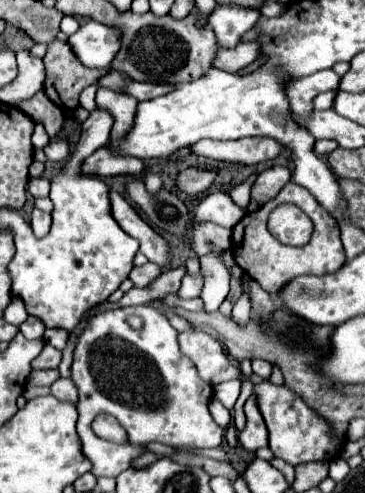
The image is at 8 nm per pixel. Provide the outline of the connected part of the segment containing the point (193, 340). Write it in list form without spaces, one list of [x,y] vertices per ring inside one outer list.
[[[198,329],[180,333],[178,343],[184,355],[188,355],[194,361],[198,375],[210,385],[236,378],[241,382],[250,380],[253,384],[263,381],[261,377],[254,374],[247,377],[238,367],[230,365],[226,355],[222,353],[222,345]]]

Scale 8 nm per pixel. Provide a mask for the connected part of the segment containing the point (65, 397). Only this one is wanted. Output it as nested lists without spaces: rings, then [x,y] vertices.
[[[58,379],[52,387],[50,393],[60,399],[60,401],[70,401],[70,403],[78,403],[78,391],[76,385],[72,383],[72,379]]]

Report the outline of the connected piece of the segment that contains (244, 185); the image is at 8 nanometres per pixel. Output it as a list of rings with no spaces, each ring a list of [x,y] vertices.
[[[252,173],[246,181],[242,181],[238,187],[234,187],[234,189],[230,191],[230,197],[236,199],[236,203],[238,203],[240,207],[244,207],[244,209],[246,209],[246,205],[248,205],[248,201],[250,201],[250,189],[252,189],[252,183],[256,181],[256,175],[258,175],[258,173]]]

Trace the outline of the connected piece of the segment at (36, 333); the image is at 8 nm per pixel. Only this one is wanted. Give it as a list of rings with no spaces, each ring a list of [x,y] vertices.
[[[30,315],[30,317],[20,325],[20,331],[24,333],[26,339],[38,339],[38,337],[44,335],[46,327],[44,327],[44,323],[40,323],[40,319],[36,319],[36,317]]]

